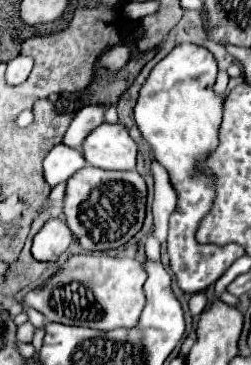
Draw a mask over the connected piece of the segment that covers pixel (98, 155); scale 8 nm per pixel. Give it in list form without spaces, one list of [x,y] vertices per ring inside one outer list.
[[[101,123],[83,141],[83,155],[99,169],[129,171],[137,165],[137,145],[121,123]]]

